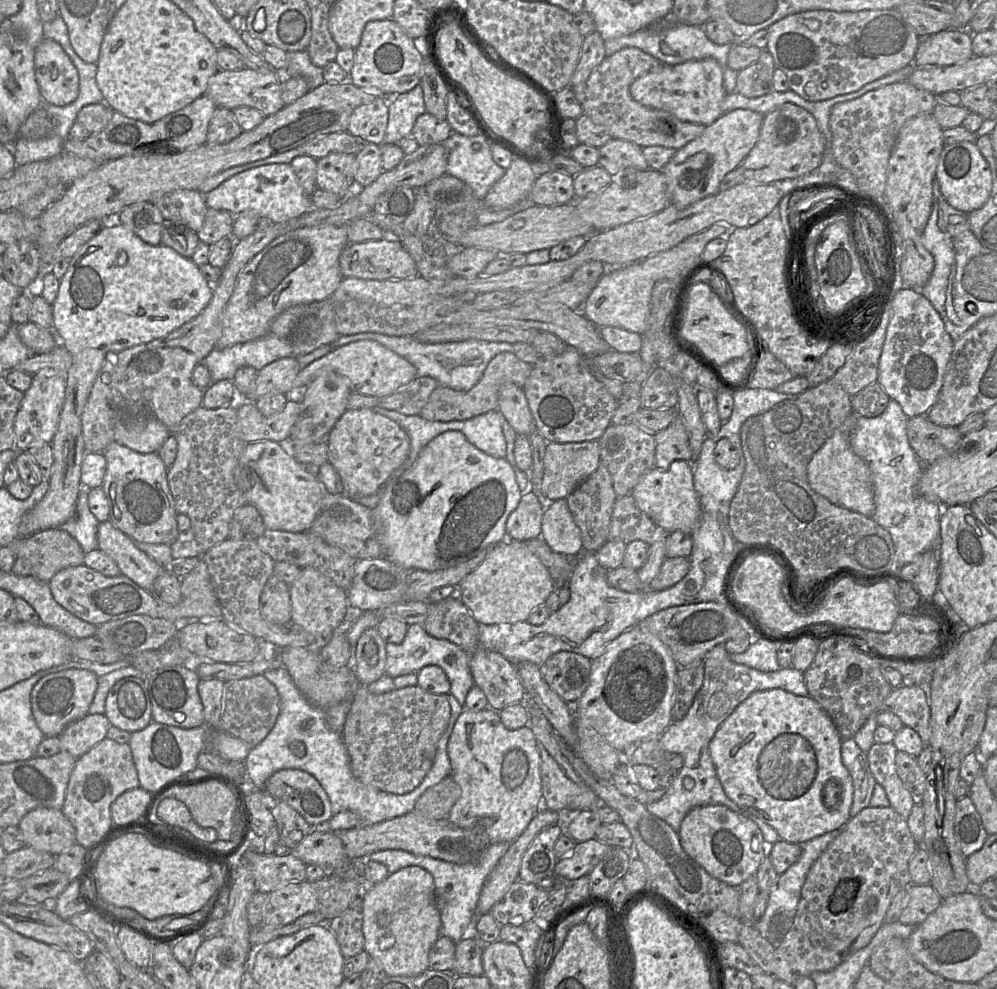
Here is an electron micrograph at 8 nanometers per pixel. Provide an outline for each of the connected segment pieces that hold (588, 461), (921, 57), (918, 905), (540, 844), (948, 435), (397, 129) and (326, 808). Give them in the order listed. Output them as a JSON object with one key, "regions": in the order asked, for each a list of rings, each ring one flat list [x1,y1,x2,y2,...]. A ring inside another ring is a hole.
{"regions":[[[597,441,548,442,544,456,544,473,540,488,540,497,544,501,565,499,597,469,599,464,600,455]],[[947,29,921,38,913,65,950,66,973,56,972,34,965,29]],[[911,884,908,887,908,894,909,901,899,921,913,926,918,926,924,922,940,906,943,900,931,884]],[[557,825,543,829,525,852,519,871,519,880,538,883,546,876,552,876,557,863,554,845,563,834]],[[920,415,908,418,907,437,915,454,931,464,953,452,963,436,957,427,938,426]],[[420,84,408,92,398,94,388,99,388,123,385,131,386,143,398,143,402,138,412,136,416,119,426,112,423,89]],[[302,770,275,772,266,781,264,791,275,800,287,803,314,828,325,828,334,814,325,790,311,774]]]}

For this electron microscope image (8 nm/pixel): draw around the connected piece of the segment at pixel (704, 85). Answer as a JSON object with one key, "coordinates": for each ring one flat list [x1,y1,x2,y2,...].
{"coordinates":[[714,58,690,60,681,64,662,64,658,70,652,70,638,77,629,88,630,94,638,103,659,110,664,110,681,121,708,126,722,115,722,104,727,92,723,84,723,71]]}

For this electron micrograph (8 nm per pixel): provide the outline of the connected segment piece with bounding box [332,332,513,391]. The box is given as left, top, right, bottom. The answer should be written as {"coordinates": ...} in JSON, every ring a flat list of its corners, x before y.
{"coordinates":[[364,332,354,335,339,336,332,344,332,349,361,340,376,341,397,355,403,357,415,367,417,377,431,377,438,382,439,386,445,386,459,391,469,391,472,389,480,381,488,363,499,353,512,352,513,347,513,344,509,343,480,340,427,344,419,342,413,336,398,337]]}

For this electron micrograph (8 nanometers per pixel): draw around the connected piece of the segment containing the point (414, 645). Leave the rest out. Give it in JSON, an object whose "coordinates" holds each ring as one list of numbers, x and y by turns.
{"coordinates":[[419,624,409,625,404,640,400,644,386,643,385,674,391,678,418,673,430,665,439,666,445,672,450,682,450,694,464,705,467,693,474,686,469,663,470,655,458,645,429,635]]}

